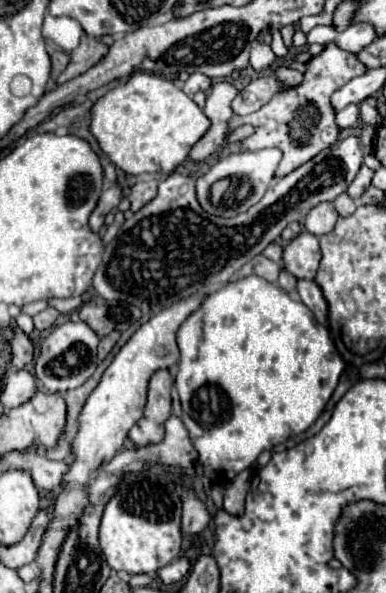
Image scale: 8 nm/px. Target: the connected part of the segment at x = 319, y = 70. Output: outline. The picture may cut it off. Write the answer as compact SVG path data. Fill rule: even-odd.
M328 43L320 55L316 55L308 61L304 81L298 87L278 93L270 103L266 103L256 113L250 113L246 117L234 115L230 119L230 129L236 129L244 123L254 125L256 133L242 141L244 149L248 149L248 151L256 151L256 149L264 149L264 147L276 147L276 149L284 151L284 157L276 171L276 177L282 177L282 175L294 171L296 167L304 165L312 157L316 157L322 149L328 149L334 141L338 141L340 129L334 123L330 95L336 89L340 89L342 85L346 85L350 79L360 77L366 71L368 71L368 67L364 63L360 63L360 59L354 53L342 51L336 43ZM308 105L312 105L312 109L316 111L314 119L308 119Z

